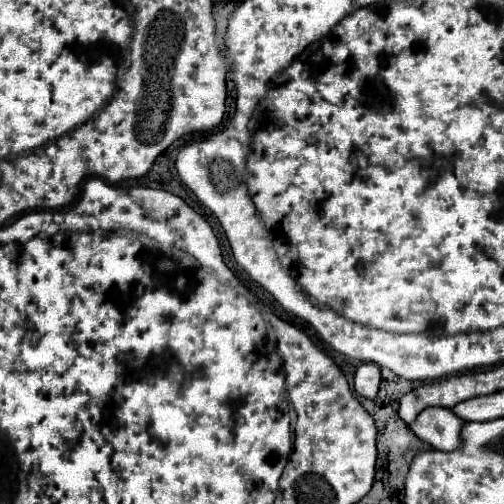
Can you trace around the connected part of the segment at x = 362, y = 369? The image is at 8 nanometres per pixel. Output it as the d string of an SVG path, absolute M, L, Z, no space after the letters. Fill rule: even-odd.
M361 364L355 370L355 392L365 398L375 398L379 390L379 368L375 364Z

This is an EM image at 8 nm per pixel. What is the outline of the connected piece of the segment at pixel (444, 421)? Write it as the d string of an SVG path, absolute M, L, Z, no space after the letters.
M425 408L411 424L411 430L433 448L451 452L461 448L463 426L465 420L449 408Z

